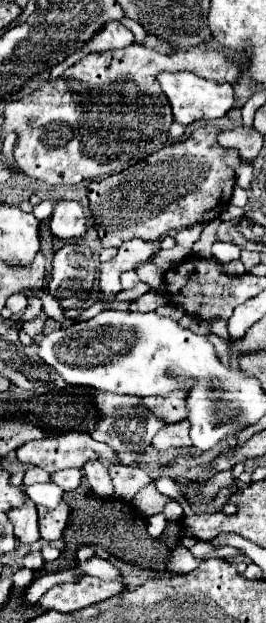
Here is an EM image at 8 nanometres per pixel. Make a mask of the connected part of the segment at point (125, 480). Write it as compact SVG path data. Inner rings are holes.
M110 465L108 473L114 485L114 493L122 501L132 501L132 497L150 481L150 475L144 469L132 465Z

